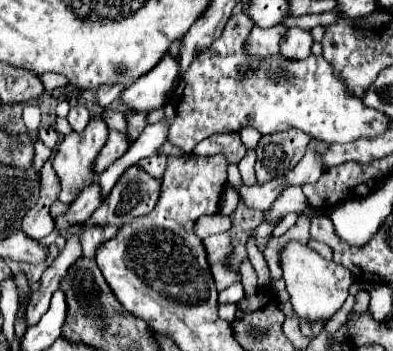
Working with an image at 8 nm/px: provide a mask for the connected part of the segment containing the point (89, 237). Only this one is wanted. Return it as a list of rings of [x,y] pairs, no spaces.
[[[88,225],[82,233],[80,233],[80,243],[82,243],[82,253],[84,257],[94,257],[94,249],[98,245],[102,245],[104,241],[112,239],[118,233],[118,229],[114,225]]]

